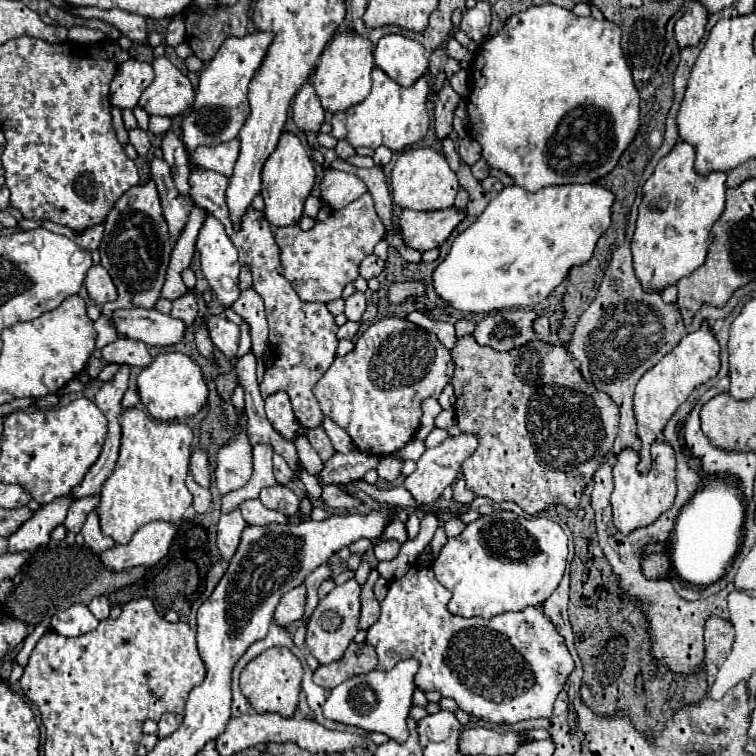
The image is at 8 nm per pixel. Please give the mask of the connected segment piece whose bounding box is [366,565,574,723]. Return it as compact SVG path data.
M430 565L412 567L402 579L394 579L386 599L380 603L380 619L368 629L366 643L376 647L378 669L390 671L402 659L418 659L420 671L416 685L422 691L440 691L442 697L452 697L462 711L488 723L518 723L524 719L552 715L554 701L564 689L568 675L574 671L574 659L556 631L556 625L544 615L542 607L526 607L518 613L502 613L492 619L458 617L448 611L450 591L442 587Z

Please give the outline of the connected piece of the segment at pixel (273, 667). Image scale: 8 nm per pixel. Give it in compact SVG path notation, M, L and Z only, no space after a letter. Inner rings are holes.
M272 647L252 659L240 673L240 689L244 697L252 703L256 713L280 713L282 717L292 717L298 707L298 693L302 681L302 663L286 647Z

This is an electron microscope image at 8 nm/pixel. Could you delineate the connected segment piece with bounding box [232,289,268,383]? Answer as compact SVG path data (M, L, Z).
M244 289L240 297L232 303L232 309L250 325L252 333L252 351L256 353L258 359L258 381L262 383L264 379L264 361L262 355L268 351L268 325L266 325L266 311L264 311L264 301L254 289Z

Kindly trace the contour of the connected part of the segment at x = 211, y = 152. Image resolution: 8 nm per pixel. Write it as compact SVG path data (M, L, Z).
M232 139L228 143L220 143L216 147L198 147L190 159L198 163L202 169L210 169L216 173L222 173L226 177L232 175L232 169L236 165L240 151L240 141Z

